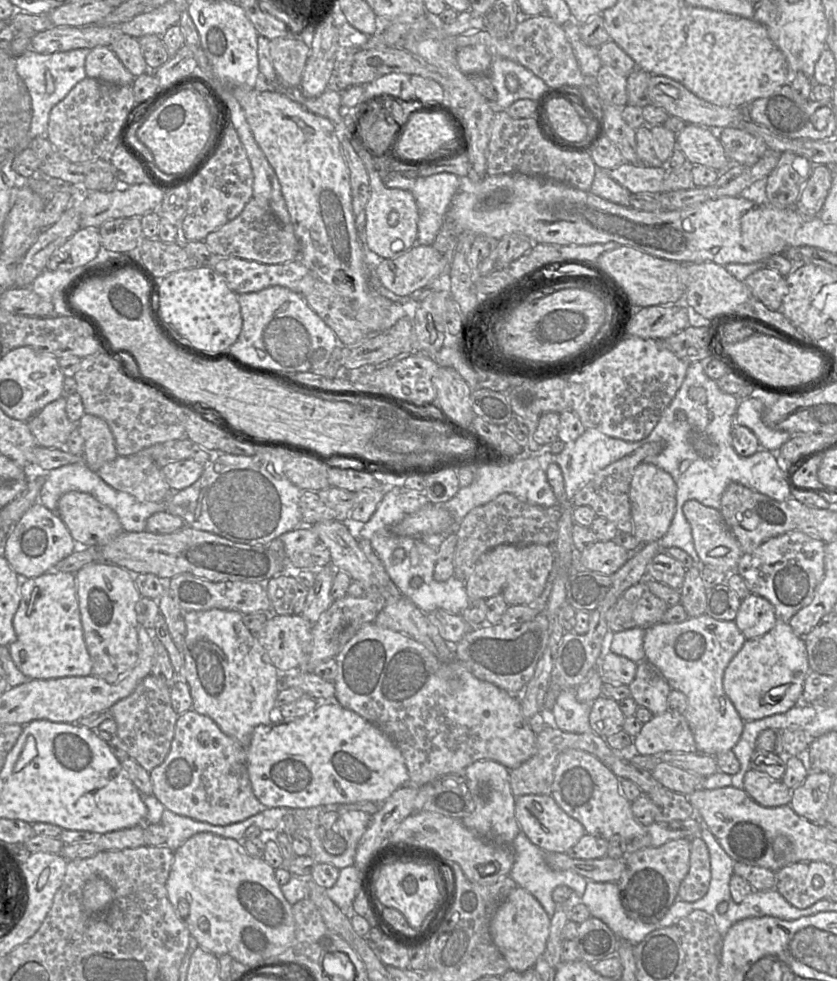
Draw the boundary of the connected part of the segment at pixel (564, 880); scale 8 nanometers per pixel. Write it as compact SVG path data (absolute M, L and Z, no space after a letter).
M520 831L510 845L513 853L514 861L509 877L511 877L519 887L531 893L542 905L548 916L551 918L557 908L557 904L552 899L552 892L558 886L567 886L572 889L573 894L582 897L588 880L569 870L556 871L551 869L545 860L546 853L542 849L534 845L527 836Z

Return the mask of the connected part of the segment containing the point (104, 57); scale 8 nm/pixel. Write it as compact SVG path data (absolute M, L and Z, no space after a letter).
M109 46L90 50L85 60L85 71L87 77L115 85L132 85L135 79Z

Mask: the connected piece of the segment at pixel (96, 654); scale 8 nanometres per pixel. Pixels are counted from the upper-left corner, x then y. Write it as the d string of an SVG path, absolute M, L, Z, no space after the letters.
M107 562L87 564L75 573L83 636L92 660L91 674L115 684L138 659L136 605L142 597L128 570Z

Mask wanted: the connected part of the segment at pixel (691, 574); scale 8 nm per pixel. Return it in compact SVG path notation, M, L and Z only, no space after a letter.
M696 565L688 568L680 589L679 603L685 608L689 617L705 614L706 590L699 568Z

